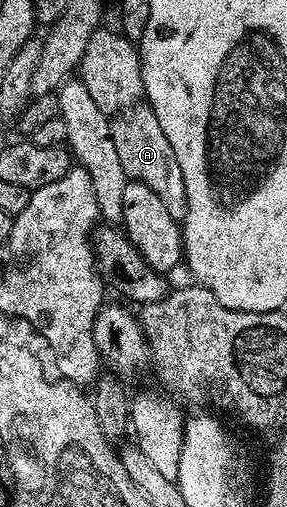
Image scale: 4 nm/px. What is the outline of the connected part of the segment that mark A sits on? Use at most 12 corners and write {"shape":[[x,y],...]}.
{"shape":[[151,106],[115,115],[114,149],[129,181],[183,221],[178,156]]}

